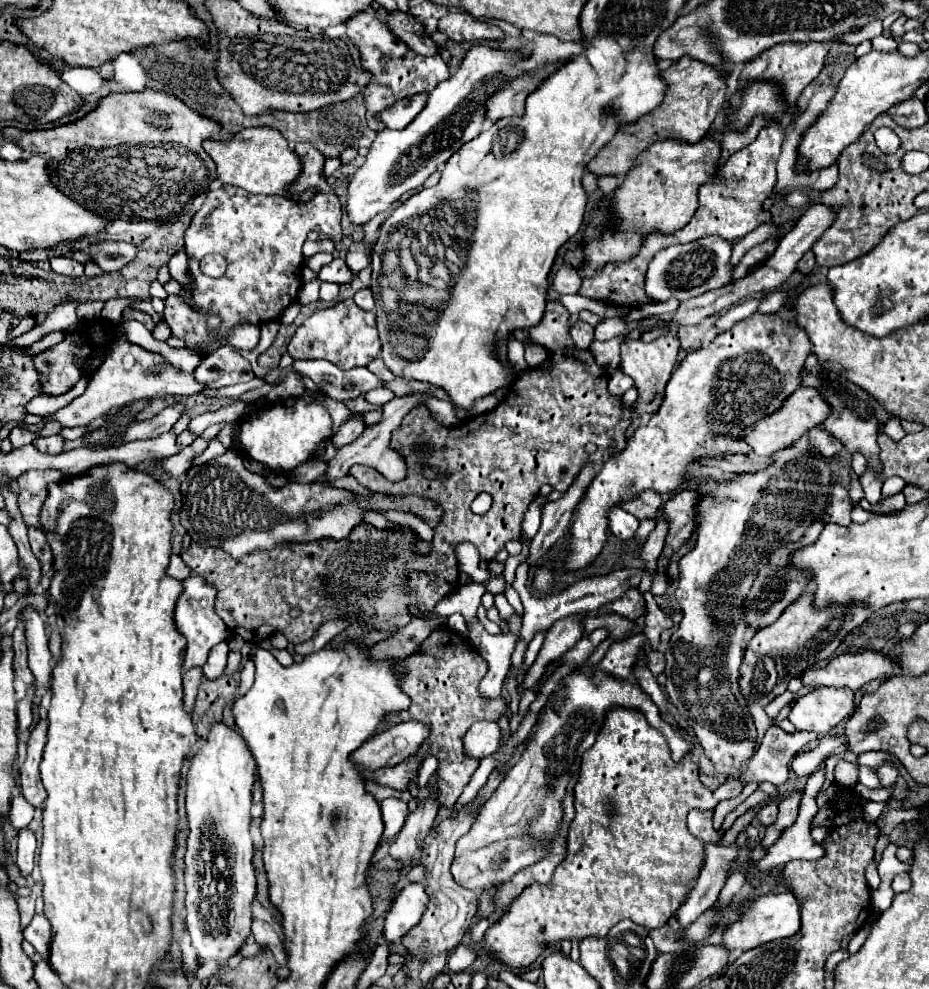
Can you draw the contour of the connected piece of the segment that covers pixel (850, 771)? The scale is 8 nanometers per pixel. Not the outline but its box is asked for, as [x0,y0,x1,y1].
[836,760,858,788]

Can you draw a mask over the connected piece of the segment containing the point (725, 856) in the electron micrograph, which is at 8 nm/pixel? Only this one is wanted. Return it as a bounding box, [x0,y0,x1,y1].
[678,838,738,928]

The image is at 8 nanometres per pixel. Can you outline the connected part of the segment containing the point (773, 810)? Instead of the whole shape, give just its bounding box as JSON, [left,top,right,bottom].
[758,800,778,826]

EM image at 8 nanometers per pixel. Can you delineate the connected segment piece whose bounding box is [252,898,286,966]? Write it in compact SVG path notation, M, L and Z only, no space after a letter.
M254 898L252 904L252 934L258 944L268 946L280 966L286 964L286 952L282 946L282 938L276 932L276 920L272 918L270 910L264 910L264 906L260 906L258 898Z

